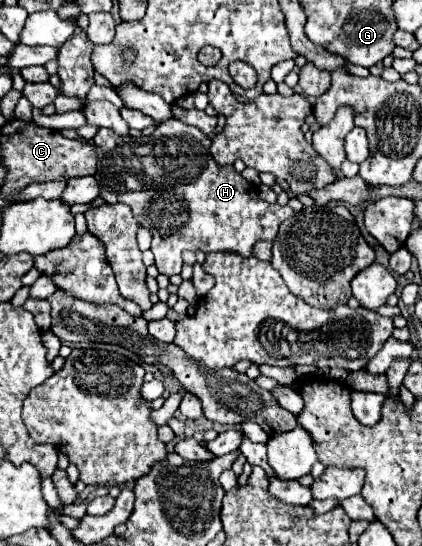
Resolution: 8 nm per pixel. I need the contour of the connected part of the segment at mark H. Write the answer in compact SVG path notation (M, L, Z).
M100 128L96 132L96 136L92 138L94 146L98 150L98 172L96 172L96 180L100 186L100 198L106 204L114 204L114 202L122 202L128 204L132 208L132 214L136 218L136 222L140 226L146 226L152 232L152 252L156 256L156 268L160 274L172 276L172 274L180 274L182 268L182 250L202 250L202 252L238 252L242 256L250 256L252 254L252 246L258 240L274 240L278 234L278 226L286 220L290 220L294 216L294 210L290 206L280 206L280 204L268 204L264 202L256 188L246 182L236 170L234 166L228 168L220 168L218 164L214 164L208 146L210 146L210 138L204 136L202 132L198 132L198 158L200 158L200 166L198 166L198 174L184 174L184 180L174 182L174 184L164 184L160 188L152 188L148 184L142 184L142 190L124 190L120 188L120 192L114 192L114 180L120 184L124 184L126 172L130 174L130 162L126 162L124 154L116 154L116 136L112 130L108 128Z

